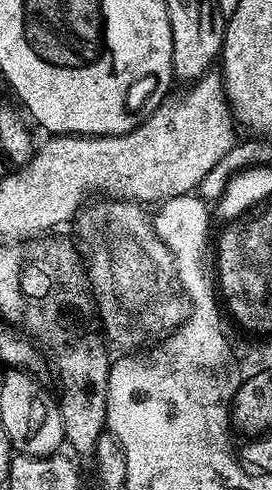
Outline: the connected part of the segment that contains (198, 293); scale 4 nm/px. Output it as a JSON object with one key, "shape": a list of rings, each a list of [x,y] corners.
{"shape":[[[195,194],[187,196],[175,196],[164,201],[154,215],[153,224],[158,238],[172,251],[173,259],[176,262],[176,274],[180,284],[187,290],[188,298],[194,303],[194,311],[207,312],[209,306],[213,307],[213,313],[221,312],[219,296],[217,293],[217,269],[216,255],[213,246],[209,244],[209,212],[206,201]]]}

